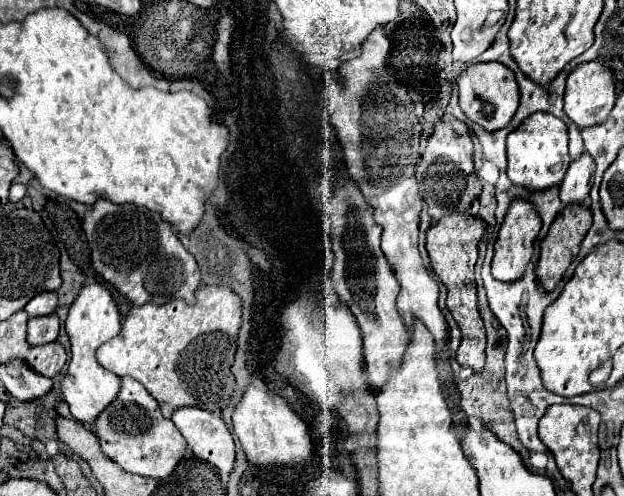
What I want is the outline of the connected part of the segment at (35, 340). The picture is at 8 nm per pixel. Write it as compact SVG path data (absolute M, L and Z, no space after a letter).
M57 315L33 317L27 321L27 343L31 345L45 345L57 339L59 333L59 319Z

